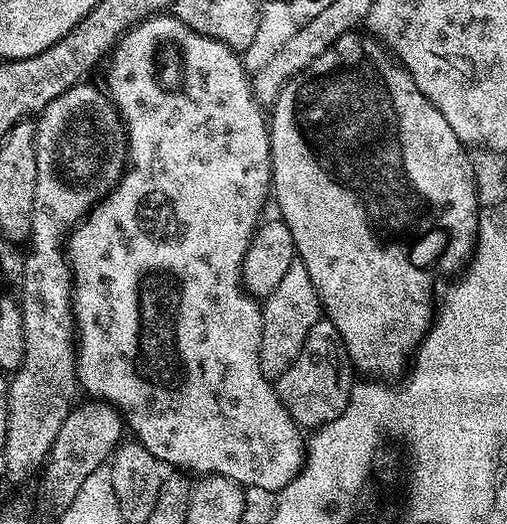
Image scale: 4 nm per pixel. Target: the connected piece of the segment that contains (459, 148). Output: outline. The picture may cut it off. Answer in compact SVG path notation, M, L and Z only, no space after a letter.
M364 30L342 34L325 52L318 54L310 66L284 83L276 103L270 108L268 137L272 151L274 204L276 200L280 207L279 219L284 221L294 238L299 263L306 266L306 274L310 274L310 282L314 282L323 315L336 327L338 334L342 334L342 342L357 373L369 372L372 378L399 377L409 367L416 348L434 319L432 271L436 264L440 264L442 271L456 274L467 265L476 251L476 234L480 231L482 209L476 197L476 168L468 157L469 149L456 137L454 130L450 130L450 122L442 118L426 94L418 90L414 78L404 69L403 64L375 36Z

